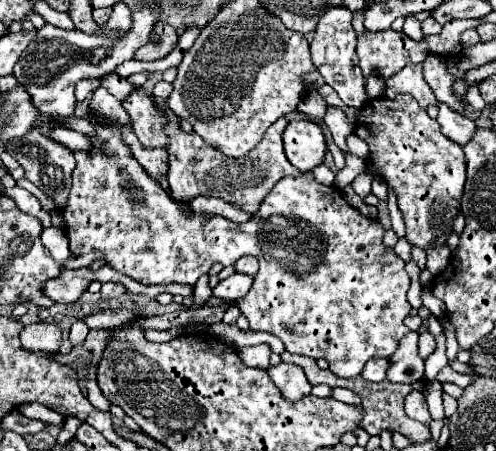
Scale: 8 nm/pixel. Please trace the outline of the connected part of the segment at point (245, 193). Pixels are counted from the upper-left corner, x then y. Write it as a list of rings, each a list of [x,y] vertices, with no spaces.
[[[154,98],[158,100],[160,108],[166,108],[166,116],[170,118],[170,124],[166,126],[166,134],[170,136],[170,144],[168,144],[168,184],[170,184],[170,192],[176,200],[182,202],[190,202],[196,196],[216,196],[222,198],[226,202],[232,202],[234,206],[242,208],[244,212],[256,214],[262,200],[272,192],[274,184],[284,178],[284,176],[298,176],[300,172],[288,162],[288,158],[284,156],[284,144],[282,144],[282,134],[288,126],[288,120],[276,120],[264,134],[264,138],[260,140],[260,144],[256,148],[250,150],[248,156],[244,158],[228,158],[224,156],[220,150],[216,150],[214,146],[206,144],[196,132],[186,134],[180,130],[178,118],[172,110],[168,110],[166,102],[162,98]]]

